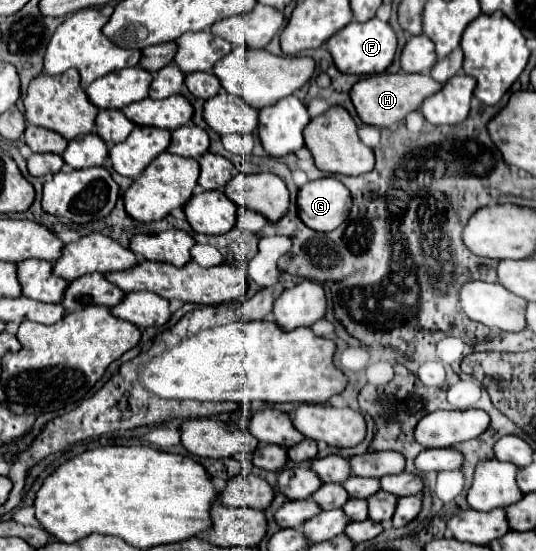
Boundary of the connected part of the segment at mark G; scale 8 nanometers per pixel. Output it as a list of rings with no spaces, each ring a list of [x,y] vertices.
[[[335,177],[309,181],[299,189],[297,211],[309,229],[329,233],[347,221],[351,211],[351,193]]]

